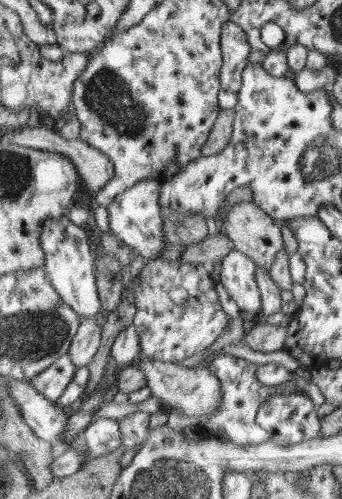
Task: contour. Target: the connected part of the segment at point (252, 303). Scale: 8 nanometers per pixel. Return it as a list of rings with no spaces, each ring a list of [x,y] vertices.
[[[231,249],[221,261],[220,283],[238,304],[240,311],[259,313],[261,293],[255,283],[255,263],[241,251]]]

